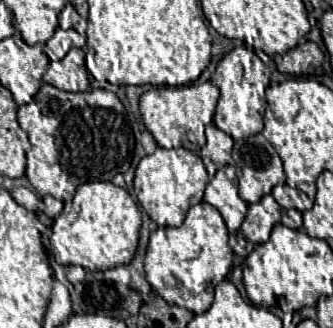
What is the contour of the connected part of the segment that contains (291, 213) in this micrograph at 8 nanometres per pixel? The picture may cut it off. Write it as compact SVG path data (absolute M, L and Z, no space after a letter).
M283 210L283 220L281 220L283 226L289 226L289 228L301 228L301 212L299 210Z

